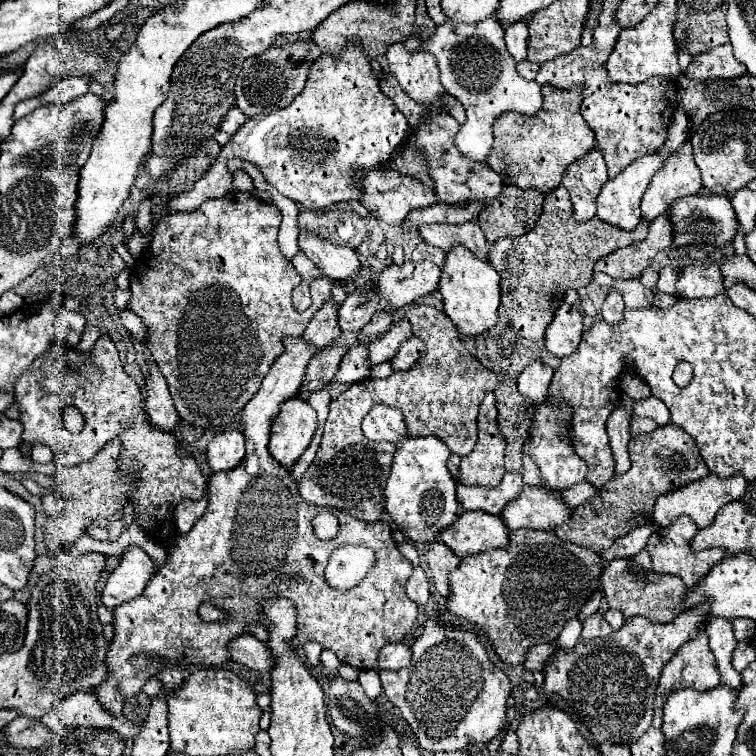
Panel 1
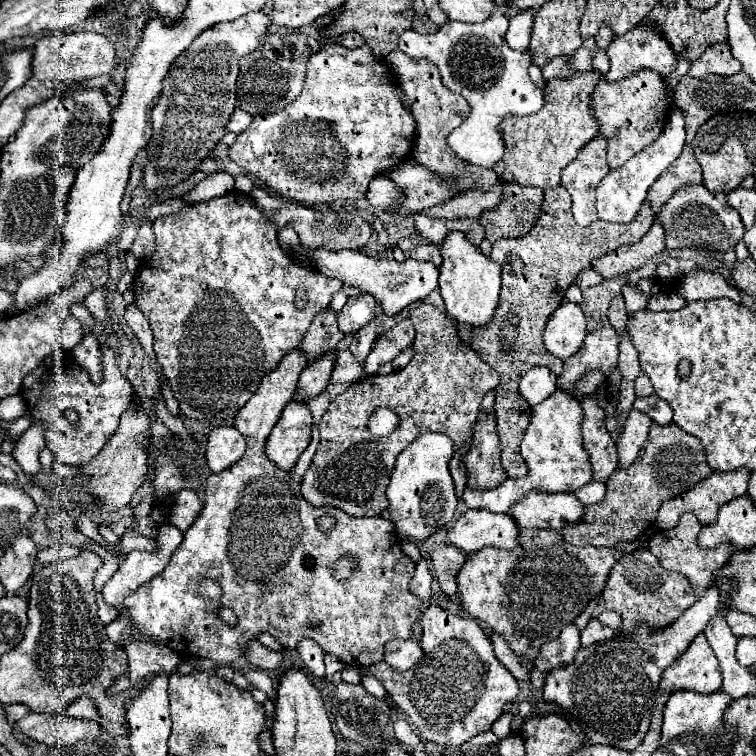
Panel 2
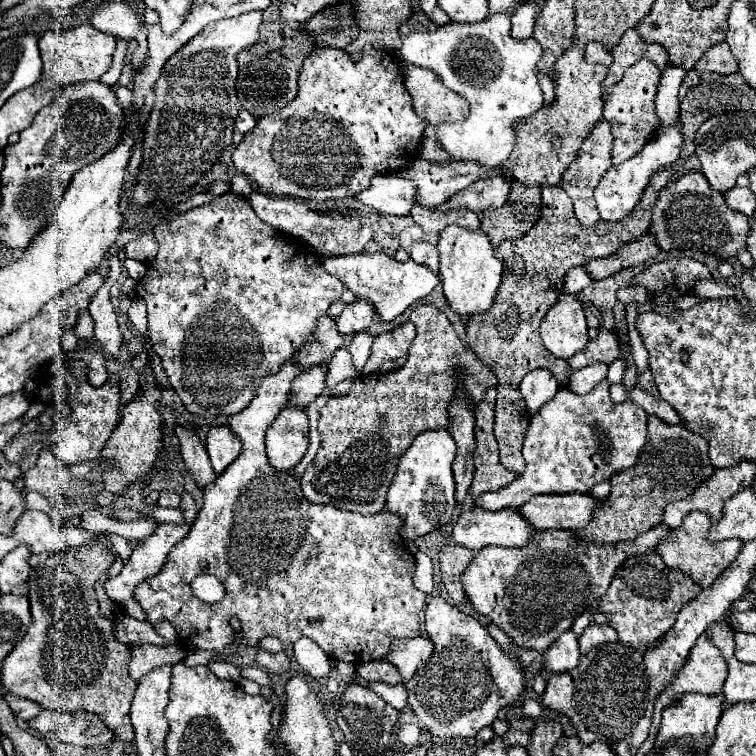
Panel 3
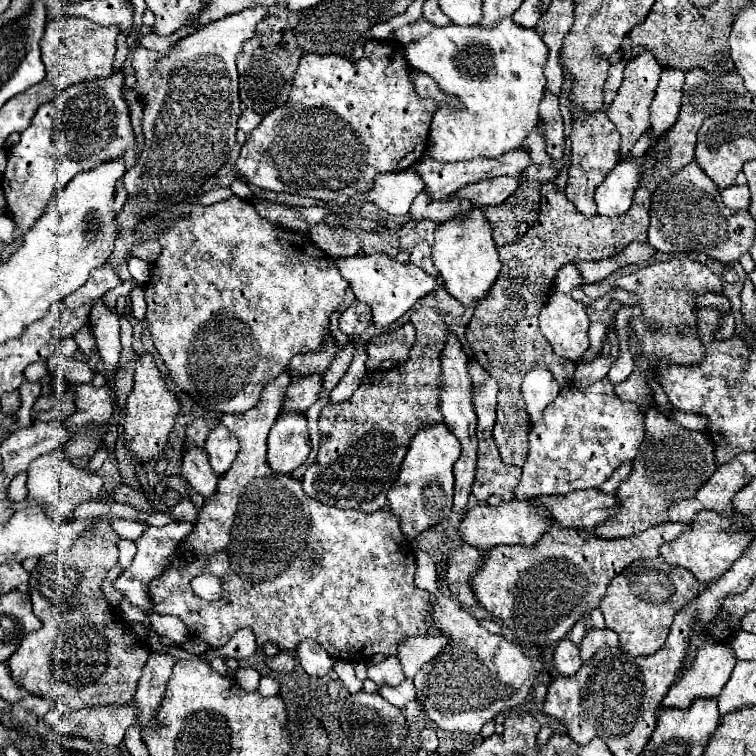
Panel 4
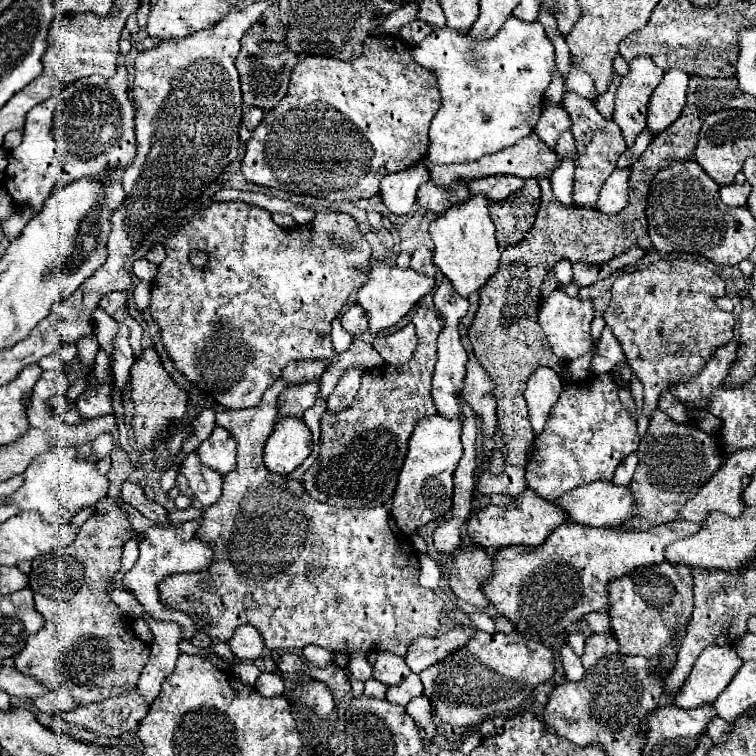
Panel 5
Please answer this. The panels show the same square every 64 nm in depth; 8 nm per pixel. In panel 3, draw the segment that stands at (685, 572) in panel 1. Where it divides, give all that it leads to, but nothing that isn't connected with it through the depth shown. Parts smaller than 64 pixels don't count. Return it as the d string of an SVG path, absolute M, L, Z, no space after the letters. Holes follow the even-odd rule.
M692 512L692 514L688 514L684 518L684 524L680 528L672 530L654 548L654 552L662 556L662 560L664 560L664 564L668 568L682 570L700 588L708 588L732 564L732 560L738 556L740 548L744 546L744 542L740 542L740 540L724 540L724 542L710 542L710 540L706 540L706 532L708 532L708 528L712 524L714 524L714 520L708 514L704 514L704 512Z

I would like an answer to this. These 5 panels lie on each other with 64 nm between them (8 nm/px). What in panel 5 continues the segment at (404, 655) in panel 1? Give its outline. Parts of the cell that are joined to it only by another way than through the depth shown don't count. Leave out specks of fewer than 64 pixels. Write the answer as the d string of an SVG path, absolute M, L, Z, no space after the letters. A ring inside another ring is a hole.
M460 626L446 630L444 634L438 634L434 638L420 636L412 640L412 648L408 648L404 660L408 668L418 674L428 666L436 664L438 660L446 658L448 654L452 654L456 648L464 646L472 636L474 636L472 628L460 628Z

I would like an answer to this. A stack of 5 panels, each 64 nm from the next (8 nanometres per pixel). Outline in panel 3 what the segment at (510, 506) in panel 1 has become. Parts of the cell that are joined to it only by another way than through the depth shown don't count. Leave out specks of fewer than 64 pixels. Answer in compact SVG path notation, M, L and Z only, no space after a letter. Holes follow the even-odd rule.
M570 492L570 494L540 494L524 502L518 512L528 520L532 528L548 530L576 530L584 528L592 518L592 512L598 508L598 500L588 494Z

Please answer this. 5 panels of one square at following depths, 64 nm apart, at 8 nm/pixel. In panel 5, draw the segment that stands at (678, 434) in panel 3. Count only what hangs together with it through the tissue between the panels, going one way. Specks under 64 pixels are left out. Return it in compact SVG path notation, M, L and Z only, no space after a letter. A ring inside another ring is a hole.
M654 410L650 416L650 426L642 436L638 446L638 466L628 484L632 496L636 496L636 516L632 524L622 524L620 528L654 528L656 524L666 524L678 518L678 510L710 480L710 476L722 466L722 456L712 434L706 434L694 426L678 424L664 412Z

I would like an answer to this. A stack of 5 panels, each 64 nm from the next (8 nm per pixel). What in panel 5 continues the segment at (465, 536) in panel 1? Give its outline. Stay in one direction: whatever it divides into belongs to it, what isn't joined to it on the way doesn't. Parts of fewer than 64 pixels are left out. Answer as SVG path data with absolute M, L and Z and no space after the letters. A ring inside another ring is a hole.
M524 490L514 502L504 506L484 506L468 518L468 536L482 548L502 548L502 546L536 546L546 540L552 528L566 522L566 514L548 500L536 496L532 490Z

